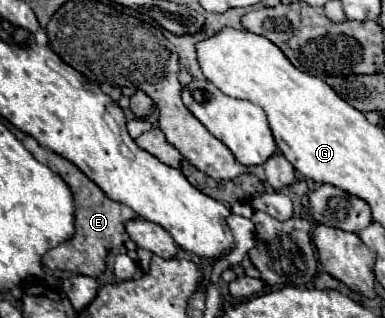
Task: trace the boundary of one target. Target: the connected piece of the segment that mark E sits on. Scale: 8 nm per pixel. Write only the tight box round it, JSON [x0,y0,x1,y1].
[22,137,128,277]

